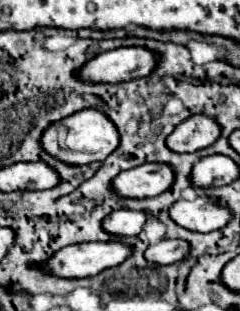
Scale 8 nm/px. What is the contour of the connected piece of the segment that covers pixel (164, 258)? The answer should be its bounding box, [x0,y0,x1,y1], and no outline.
[145,240,189,264]

